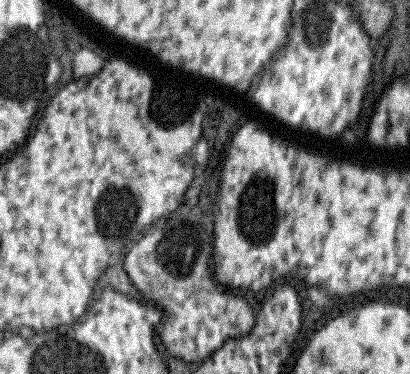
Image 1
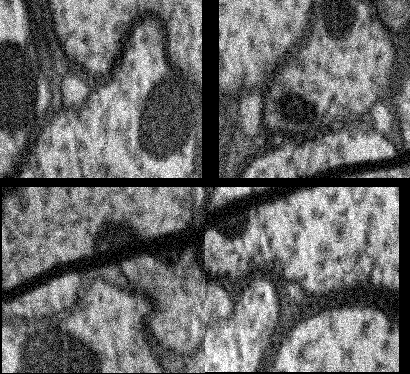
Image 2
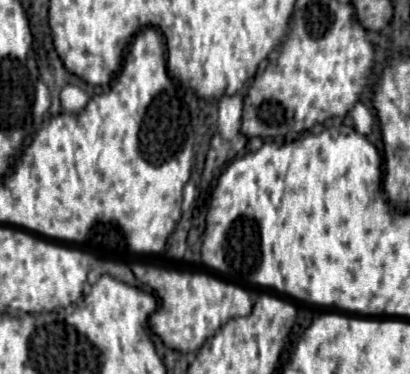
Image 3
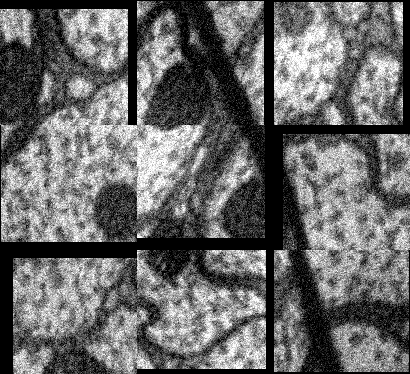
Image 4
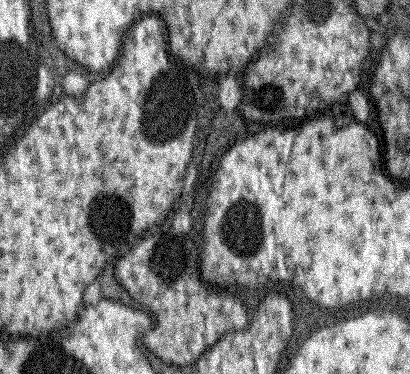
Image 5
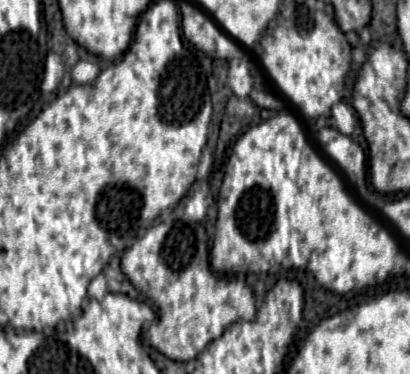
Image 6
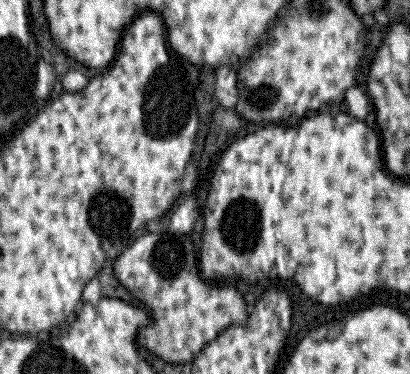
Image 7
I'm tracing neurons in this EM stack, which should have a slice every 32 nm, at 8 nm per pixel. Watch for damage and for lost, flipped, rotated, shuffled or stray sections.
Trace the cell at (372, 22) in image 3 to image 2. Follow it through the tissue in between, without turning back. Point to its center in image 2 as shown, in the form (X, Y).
(396, 7)

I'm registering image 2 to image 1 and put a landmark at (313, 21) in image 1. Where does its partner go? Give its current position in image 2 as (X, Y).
(335, 15)

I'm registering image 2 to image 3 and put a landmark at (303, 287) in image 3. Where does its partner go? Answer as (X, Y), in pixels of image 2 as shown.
(289, 245)

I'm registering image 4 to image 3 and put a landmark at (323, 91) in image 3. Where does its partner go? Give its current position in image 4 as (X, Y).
(295, 90)

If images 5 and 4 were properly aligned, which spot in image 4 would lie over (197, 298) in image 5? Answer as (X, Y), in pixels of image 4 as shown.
(201, 288)

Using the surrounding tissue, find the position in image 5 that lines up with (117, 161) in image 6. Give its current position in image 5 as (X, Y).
(107, 171)

